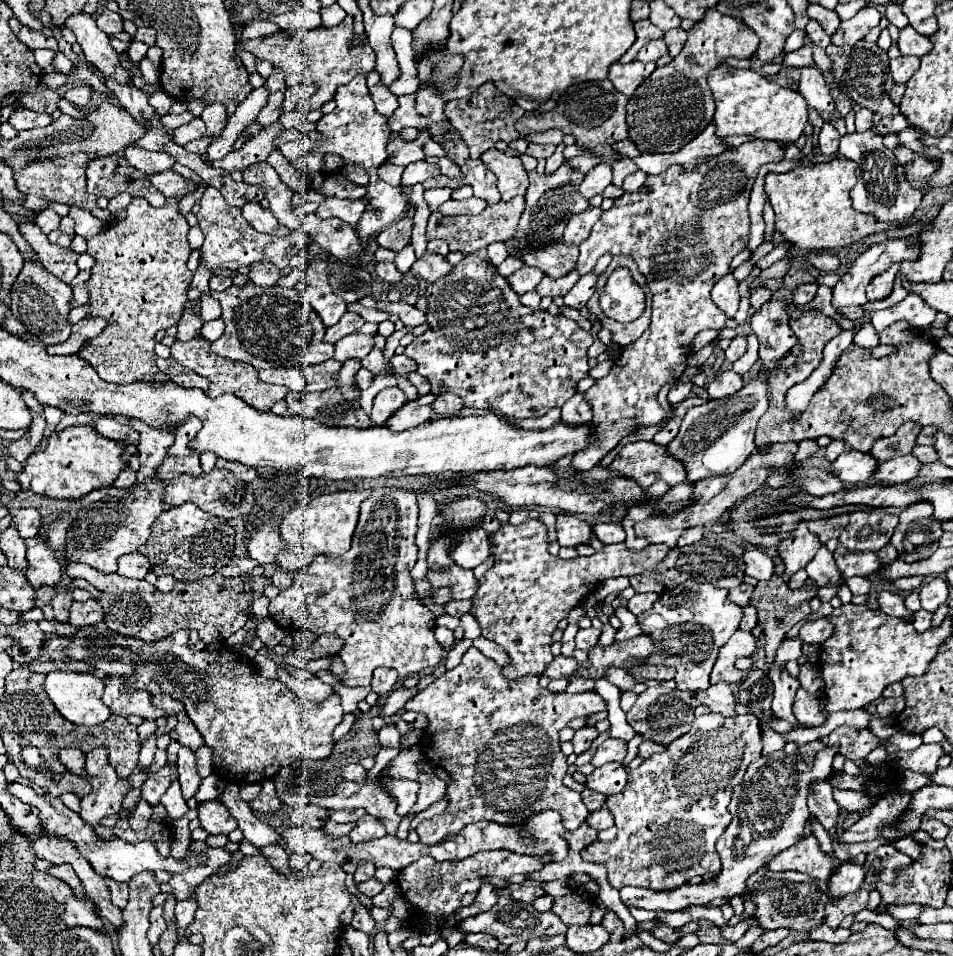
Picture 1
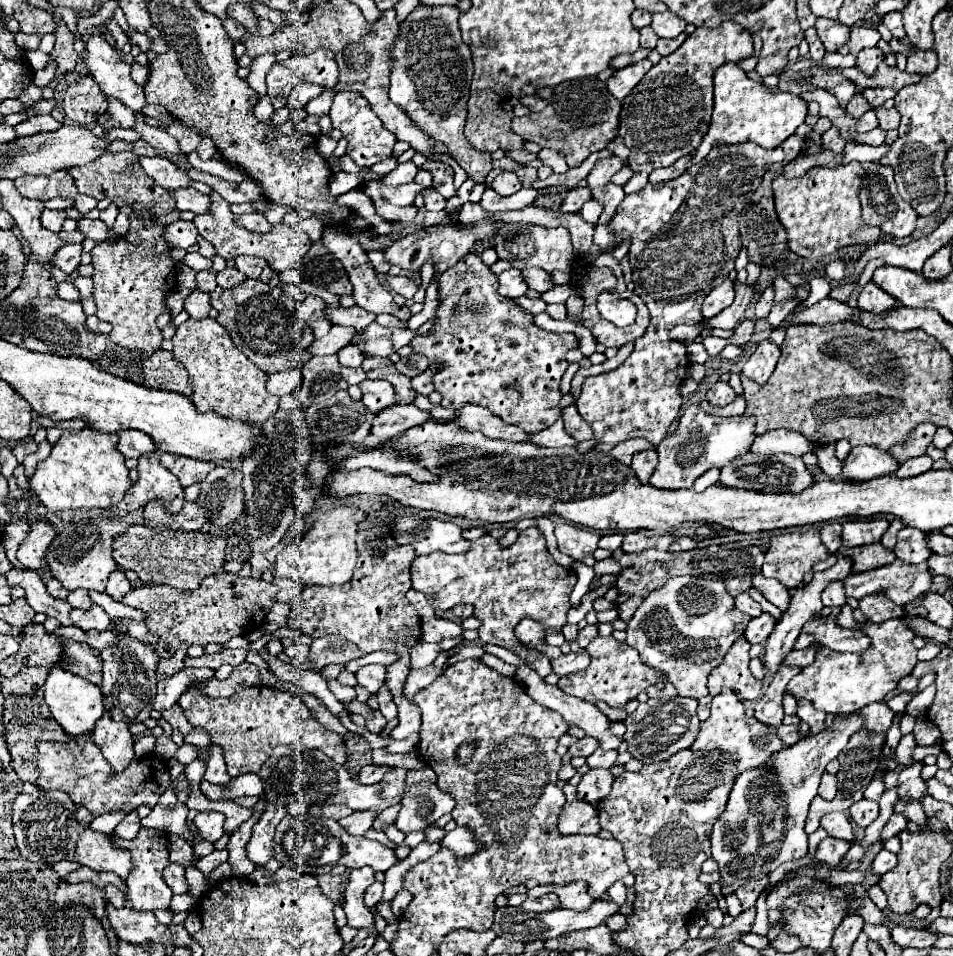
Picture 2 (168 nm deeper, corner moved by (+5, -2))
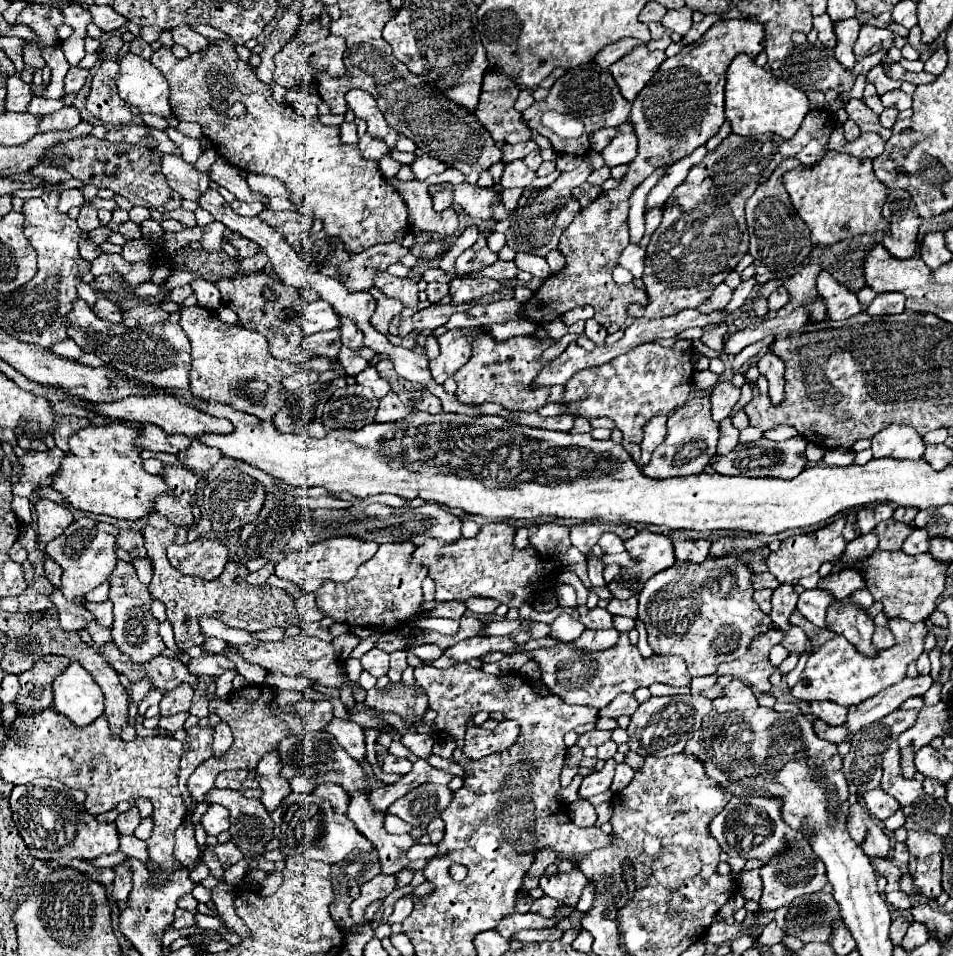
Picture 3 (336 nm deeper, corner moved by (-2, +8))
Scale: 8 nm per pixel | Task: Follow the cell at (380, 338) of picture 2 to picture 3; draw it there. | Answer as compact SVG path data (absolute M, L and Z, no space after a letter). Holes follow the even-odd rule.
M431 305L419 313L413 315L413 331L425 331L425 329L435 329L435 327L441 327L447 317L455 311L465 311L469 309L471 305Z

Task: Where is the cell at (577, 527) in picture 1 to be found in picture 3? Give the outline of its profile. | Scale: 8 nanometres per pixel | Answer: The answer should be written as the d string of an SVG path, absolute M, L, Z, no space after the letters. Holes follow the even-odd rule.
M577 523L571 527L571 545L577 547L581 553L591 555L591 547L599 541L599 537L605 531L611 531L609 525L601 525L601 523Z

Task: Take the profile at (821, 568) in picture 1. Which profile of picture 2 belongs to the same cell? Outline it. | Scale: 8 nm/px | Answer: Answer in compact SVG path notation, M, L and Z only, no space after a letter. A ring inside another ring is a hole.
M832 581L824 593L822 593L822 603L828 607L844 607L846 605L846 595L844 595L844 587L842 581Z

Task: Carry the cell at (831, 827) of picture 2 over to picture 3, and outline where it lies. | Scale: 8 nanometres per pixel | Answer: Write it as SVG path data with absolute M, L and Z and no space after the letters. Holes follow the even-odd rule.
M859 803L851 805L849 817L847 817L847 831L853 837L853 841L863 847L865 855L869 857L885 857L889 851L889 837L883 833L883 829L877 825L877 821L863 809Z

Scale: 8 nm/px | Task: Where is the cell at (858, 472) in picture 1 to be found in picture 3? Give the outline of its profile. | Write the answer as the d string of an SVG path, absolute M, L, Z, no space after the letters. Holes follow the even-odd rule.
M889 425L871 439L873 457L893 459L921 459L925 443L915 429L905 425Z

